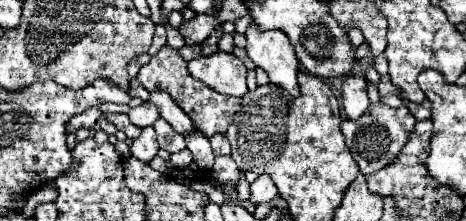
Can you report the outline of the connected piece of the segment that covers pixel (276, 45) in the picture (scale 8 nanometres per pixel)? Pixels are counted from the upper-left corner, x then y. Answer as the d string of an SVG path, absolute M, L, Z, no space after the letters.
M252 22L246 30L246 54L258 68L262 68L270 76L270 82L282 86L292 96L300 92L296 82L300 62L296 60L292 44L288 36L284 36L284 32L260 32Z

